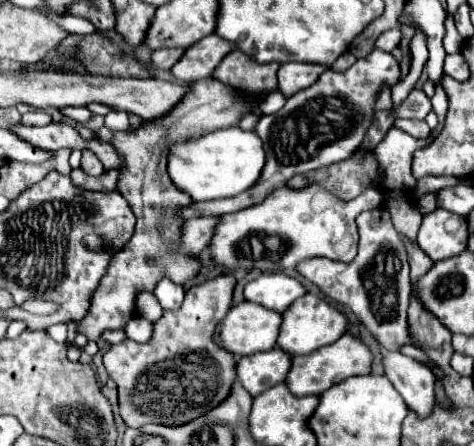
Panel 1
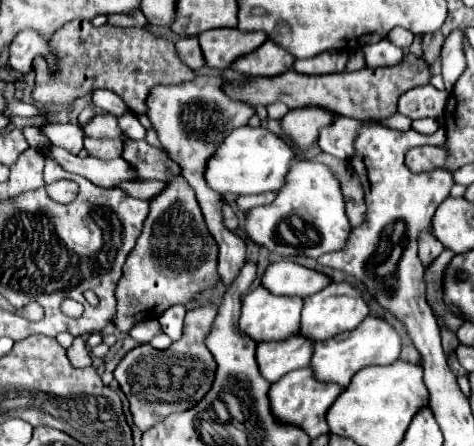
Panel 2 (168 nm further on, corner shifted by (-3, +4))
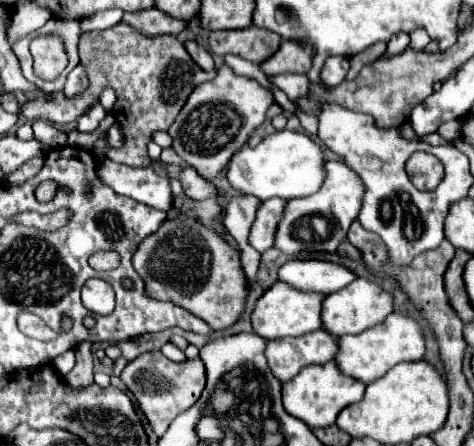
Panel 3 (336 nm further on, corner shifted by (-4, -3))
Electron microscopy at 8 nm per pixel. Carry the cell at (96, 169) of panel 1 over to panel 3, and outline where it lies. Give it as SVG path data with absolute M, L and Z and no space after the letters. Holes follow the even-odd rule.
M118 23L106 31L82 33L82 39L78 41L78 55L80 65L86 67L90 87L78 95L78 99L66 99L62 91L48 97L40 95L36 99L30 99L22 105L22 115L28 121L46 119L58 124L71 123L77 120L75 114L83 114L93 102L99 101L102 89L110 87L116 91L114 113L120 114L115 117L126 136L126 145L122 149L108 151L106 157L130 167L150 165L146 143L152 139L152 131L166 131L186 103L192 89L204 81L214 79L216 75L216 71L202 71L174 35L144 37L126 23Z

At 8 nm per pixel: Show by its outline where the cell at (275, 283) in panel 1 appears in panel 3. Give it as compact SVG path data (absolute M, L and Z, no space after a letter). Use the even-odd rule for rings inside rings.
M288 261L278 271L278 281L298 287L298 291L318 291L324 295L336 293L352 283L356 275L342 265L328 261Z

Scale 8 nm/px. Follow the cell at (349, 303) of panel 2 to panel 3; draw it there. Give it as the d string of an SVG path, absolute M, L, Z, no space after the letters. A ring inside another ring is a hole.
M354 279L342 291L330 293L322 301L322 329L334 337L356 335L378 323L382 323L392 313L392 297L384 293L376 283L366 279Z

